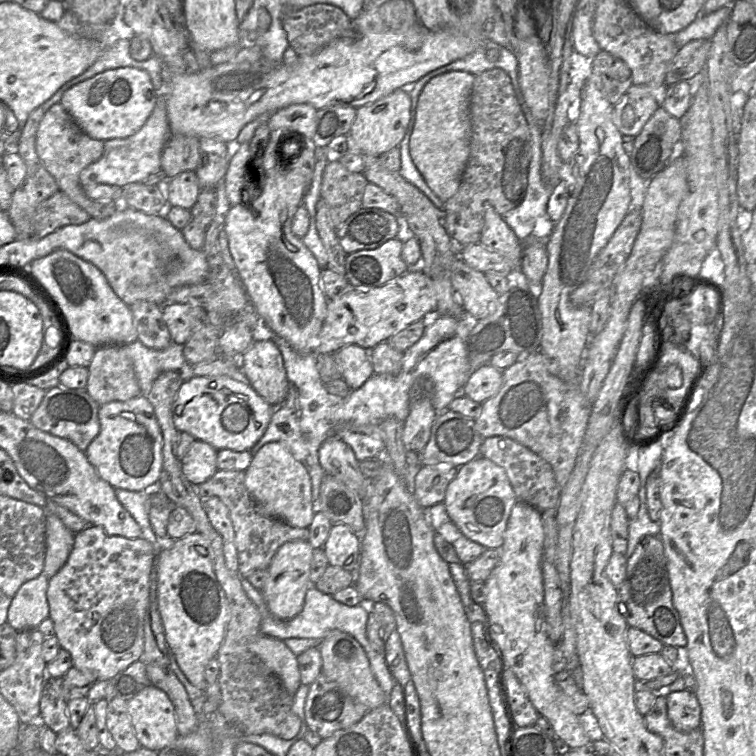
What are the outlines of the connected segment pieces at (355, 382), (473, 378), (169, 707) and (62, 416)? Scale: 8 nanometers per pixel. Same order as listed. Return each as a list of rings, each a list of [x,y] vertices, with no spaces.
[[[350,344],[332,353],[341,378],[351,389],[358,389],[374,374],[369,351]]]
[[[490,364],[480,366],[469,375],[462,389],[463,394],[478,403],[483,403],[501,388],[502,372]]]
[[[150,684],[130,699],[127,706],[133,730],[140,746],[159,752],[177,738],[177,720],[174,706],[162,690]]]
[[[58,385],[46,391],[29,421],[44,432],[70,440],[81,451],[86,452],[87,447],[100,431],[99,407],[100,405],[86,389],[69,389]]]

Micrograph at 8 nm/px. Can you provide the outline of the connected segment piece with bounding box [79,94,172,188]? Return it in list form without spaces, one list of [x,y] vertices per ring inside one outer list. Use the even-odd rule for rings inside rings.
[[[157,94],[155,108],[138,132],[127,138],[104,141],[104,152],[101,158],[88,165],[79,174],[82,187],[106,184],[122,188],[130,183],[143,182],[151,173],[161,168],[161,154],[171,136],[165,97]]]

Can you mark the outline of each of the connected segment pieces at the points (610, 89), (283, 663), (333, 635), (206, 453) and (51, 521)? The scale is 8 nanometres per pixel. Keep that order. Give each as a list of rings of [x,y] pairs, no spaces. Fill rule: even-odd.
[[[600,50],[595,56],[592,62],[592,74],[598,76],[602,92],[613,105],[632,85],[632,75],[628,65],[605,50]]]
[[[260,633],[249,649],[277,676],[285,691],[294,696],[302,684],[300,671],[297,656],[285,643]]]
[[[333,630],[321,641],[319,650],[322,657],[322,674],[346,695],[365,705],[368,710],[387,703],[388,695],[378,684],[365,651],[353,636],[340,630]]]
[[[194,440],[181,459],[183,473],[192,485],[206,482],[217,472],[217,453],[210,444]]]
[[[52,513],[46,515],[46,552],[43,573],[50,579],[66,563],[73,548],[75,533]]]

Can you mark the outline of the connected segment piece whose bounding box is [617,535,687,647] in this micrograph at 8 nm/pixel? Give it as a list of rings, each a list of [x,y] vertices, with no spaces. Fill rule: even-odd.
[[[659,535],[643,536],[627,559],[625,578],[617,587],[619,610],[629,627],[640,629],[664,645],[685,647],[687,638],[672,603],[664,548]]]

